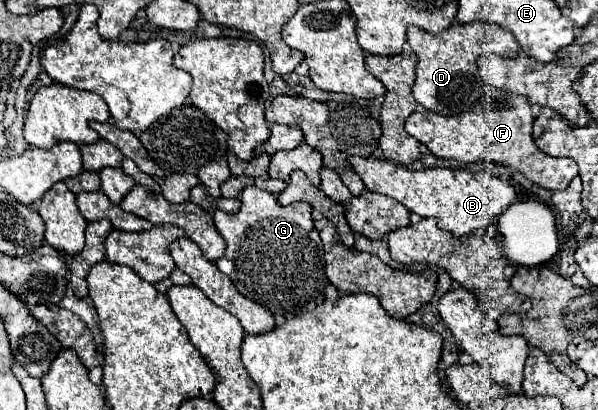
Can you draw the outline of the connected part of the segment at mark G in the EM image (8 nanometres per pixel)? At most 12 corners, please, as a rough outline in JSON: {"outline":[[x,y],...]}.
{"outline":[[248,186],[214,212],[240,294],[292,318],[324,302],[312,206]]}

